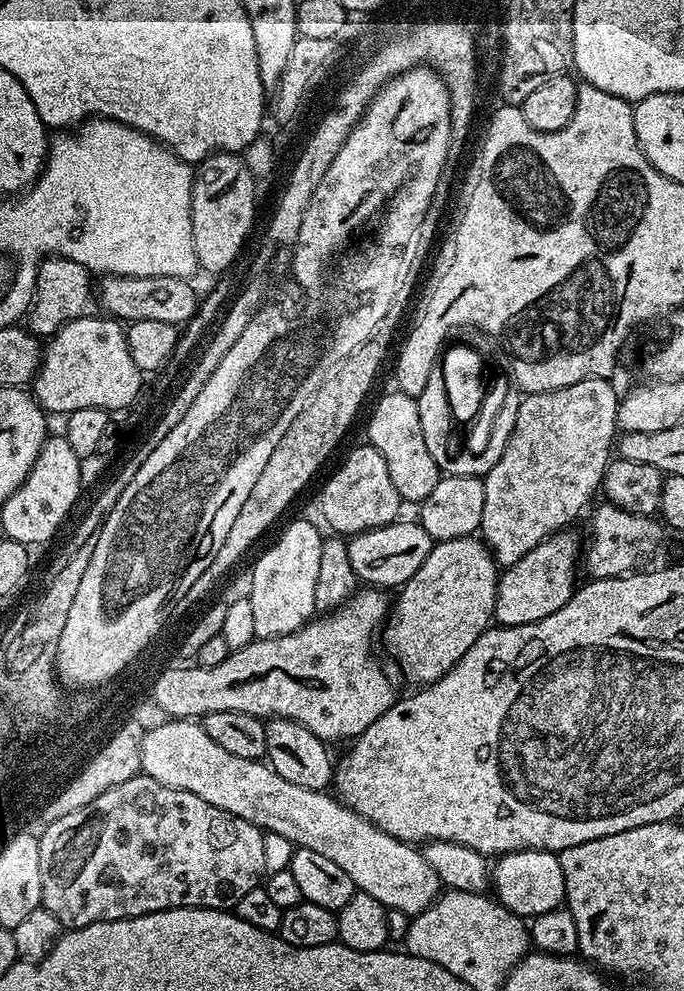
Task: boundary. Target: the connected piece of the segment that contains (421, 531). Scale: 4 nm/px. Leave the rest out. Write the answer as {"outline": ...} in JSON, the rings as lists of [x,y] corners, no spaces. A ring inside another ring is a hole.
{"outline":[[[404,519],[392,521],[385,527],[356,533],[347,541],[350,564],[361,583],[382,590],[390,590],[392,586],[398,588],[413,577],[425,562],[435,541],[419,521]]]}

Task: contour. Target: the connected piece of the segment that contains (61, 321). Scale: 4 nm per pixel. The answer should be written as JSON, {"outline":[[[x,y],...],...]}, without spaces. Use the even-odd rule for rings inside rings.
{"outline":[[[50,256],[41,260],[40,269],[36,272],[36,294],[26,313],[26,327],[33,336],[51,338],[69,320],[91,316],[97,308],[98,292],[94,287],[94,276],[85,264],[64,256]]]}

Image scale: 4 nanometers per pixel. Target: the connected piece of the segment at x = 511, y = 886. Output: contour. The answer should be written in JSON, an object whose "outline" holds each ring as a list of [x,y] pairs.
{"outline":[[[507,852],[495,861],[490,872],[490,884],[498,903],[506,906],[506,910],[525,918],[541,916],[565,903],[564,875],[560,857],[554,852]]]}

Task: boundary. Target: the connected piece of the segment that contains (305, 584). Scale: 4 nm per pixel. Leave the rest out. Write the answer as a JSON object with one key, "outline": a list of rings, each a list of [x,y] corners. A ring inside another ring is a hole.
{"outline":[[[296,520],[284,528],[284,533],[261,554],[252,568],[254,634],[265,640],[289,636],[304,627],[317,615],[314,606],[314,585],[318,579],[318,562],[325,537],[308,520]]]}

